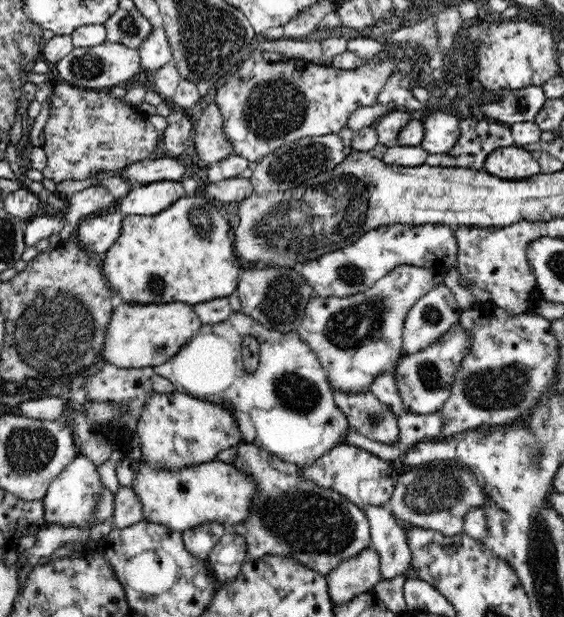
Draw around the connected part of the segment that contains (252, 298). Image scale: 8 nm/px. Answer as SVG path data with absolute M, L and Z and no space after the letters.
M264 266L244 270L237 286L242 305L241 311L270 330L278 332L297 331L300 328L306 304L316 296L315 290L298 274L298 268L287 266Z

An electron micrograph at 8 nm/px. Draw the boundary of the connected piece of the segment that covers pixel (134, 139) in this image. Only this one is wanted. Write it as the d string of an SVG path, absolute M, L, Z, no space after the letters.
M66 83L54 88L43 134L45 141L42 147L47 162L41 172L56 185L124 169L148 159L158 140L158 132L149 117L126 101L112 97L103 90L73 88Z

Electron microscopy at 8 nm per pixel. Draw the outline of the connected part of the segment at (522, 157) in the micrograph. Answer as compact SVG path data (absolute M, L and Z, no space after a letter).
M517 145L496 148L490 152L483 170L506 180L528 179L541 173L540 165L532 153Z

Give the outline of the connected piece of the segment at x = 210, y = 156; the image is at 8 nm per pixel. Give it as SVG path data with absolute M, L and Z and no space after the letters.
M216 103L203 108L195 125L194 144L200 160L206 163L220 162L234 155L232 143L224 132L224 117Z

